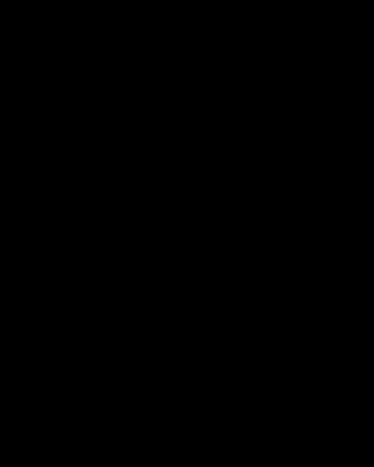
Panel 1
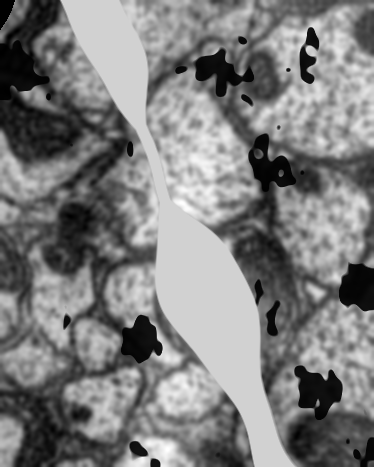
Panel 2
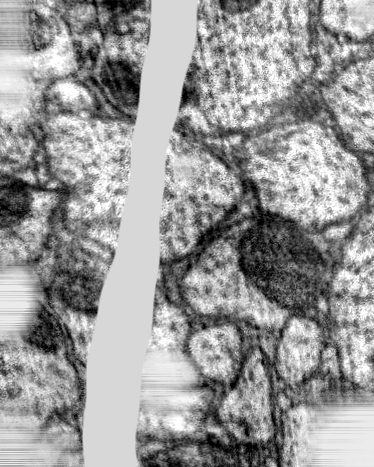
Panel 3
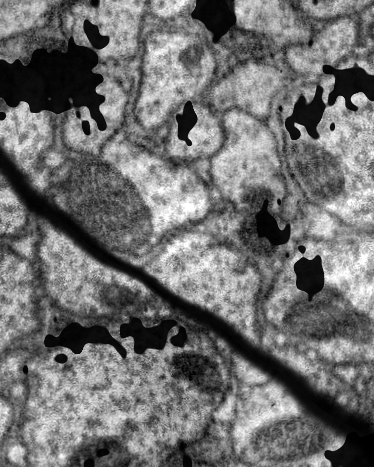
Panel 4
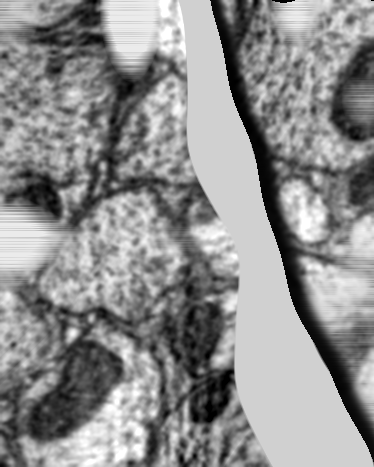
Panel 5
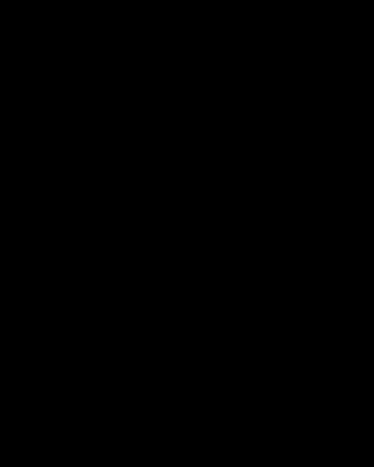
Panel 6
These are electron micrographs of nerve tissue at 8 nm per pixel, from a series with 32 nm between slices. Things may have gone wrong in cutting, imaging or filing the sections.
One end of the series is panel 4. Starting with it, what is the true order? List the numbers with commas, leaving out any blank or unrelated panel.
4, 2, 3, 5

